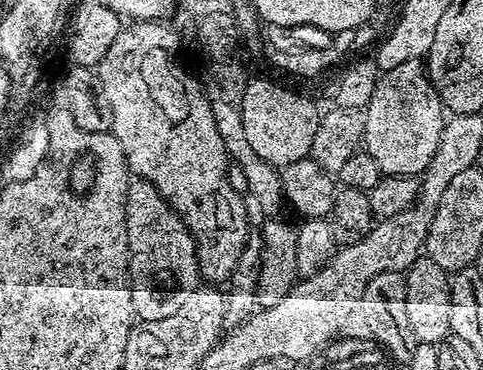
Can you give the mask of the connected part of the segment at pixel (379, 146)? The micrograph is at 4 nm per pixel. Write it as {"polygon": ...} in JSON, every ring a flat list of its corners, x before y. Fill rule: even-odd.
{"polygon":[[423,60,402,63,381,72,374,99,364,113,363,148,374,155,381,174,390,177,416,177,434,159,438,139,446,120,444,104,434,91]]}

